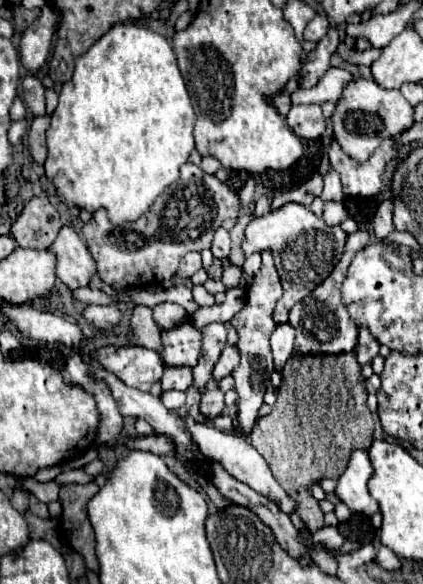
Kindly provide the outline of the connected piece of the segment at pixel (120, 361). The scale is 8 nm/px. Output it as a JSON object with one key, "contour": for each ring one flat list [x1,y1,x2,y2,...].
{"contour":[[101,347,97,351,105,369,117,375,127,387,149,391,163,375,163,361,157,351,143,347]]}

